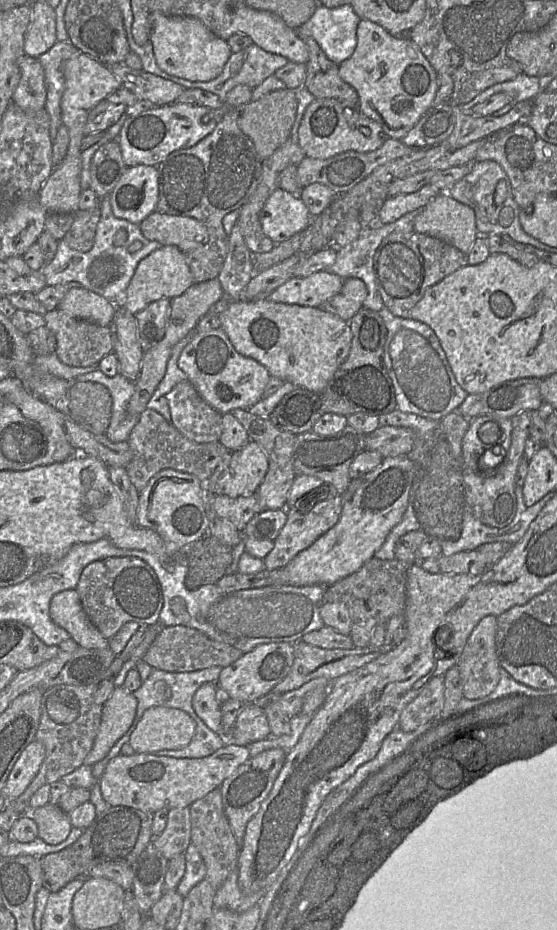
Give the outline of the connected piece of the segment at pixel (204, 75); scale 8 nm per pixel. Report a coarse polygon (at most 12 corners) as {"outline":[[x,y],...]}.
{"outline":[[151,12],[158,67],[207,82],[232,54],[195,17]]}

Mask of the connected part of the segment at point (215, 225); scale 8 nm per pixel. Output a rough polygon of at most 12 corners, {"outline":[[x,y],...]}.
{"outline":[[230,108],[158,167],[156,211],[202,222],[185,252],[195,283],[217,278],[222,220],[257,188],[262,161]]}

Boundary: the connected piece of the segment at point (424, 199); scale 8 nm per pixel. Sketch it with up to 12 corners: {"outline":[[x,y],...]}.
{"outline":[[428,184],[388,197],[379,210],[383,224],[425,207],[441,192]]}

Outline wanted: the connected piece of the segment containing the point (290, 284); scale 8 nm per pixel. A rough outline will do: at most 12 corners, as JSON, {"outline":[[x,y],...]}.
{"outline":[[322,270],[293,276],[265,297],[321,307],[344,279]]}

